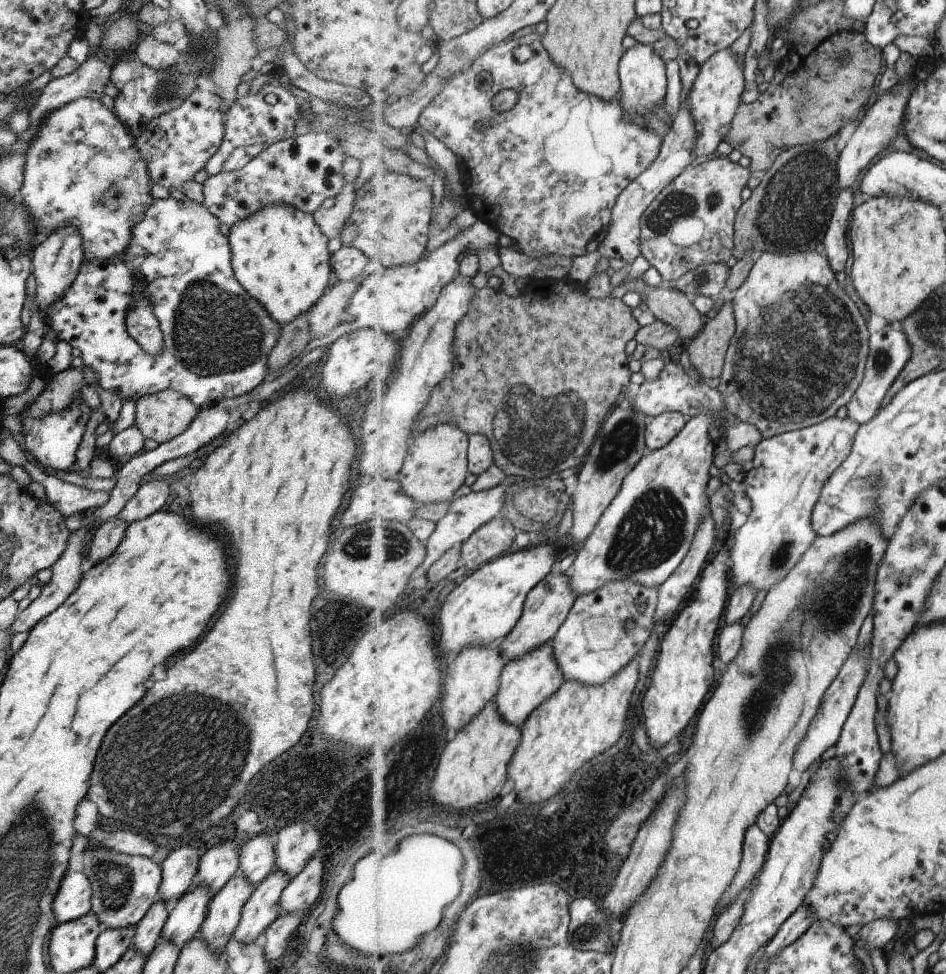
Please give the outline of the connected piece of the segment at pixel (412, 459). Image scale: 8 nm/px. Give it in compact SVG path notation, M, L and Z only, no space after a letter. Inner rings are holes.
M453 421L438 423L432 429L415 436L402 471L397 477L402 491L419 504L437 504L447 500L451 502L451 498L463 486L465 478L470 473L469 447L470 434L461 430L461 427Z

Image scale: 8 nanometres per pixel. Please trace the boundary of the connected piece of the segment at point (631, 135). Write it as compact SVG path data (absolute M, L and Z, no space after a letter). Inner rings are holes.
M534 32L518 38L509 38L495 45L491 50L484 52L465 72L459 73L446 84L441 94L439 94L436 99L433 99L429 103L429 106L425 108L425 112L421 114L419 120L415 122L415 127L420 130L429 131L449 148L449 150L454 152L463 178L464 195L467 197L471 210L473 210L479 219L499 229L503 236L514 239L517 248L520 248L526 255L533 258L581 258L583 254L587 254L589 242L594 240L605 226L610 226L612 214L620 194L632 184L634 179L641 176L641 173L644 173L657 160L657 157L660 156L660 148L663 146L664 138L670 131L671 126L667 120L668 112L666 109L666 102L665 105L657 107L654 113L630 117L626 115L622 107L622 94L619 94L619 96L612 101L606 101L600 96L582 91L574 83L572 74L552 59L550 52L544 47L543 38L544 36L542 34ZM525 42L528 42L530 48L534 51L533 56L528 61L519 62L519 60L515 58L513 50ZM483 72L487 72L487 76L489 76L489 74L492 76L493 82L489 90L479 90L479 86L477 86L479 74L483 74ZM503 88L514 89L519 99L512 109L504 112L497 112L497 110L493 108L493 98L495 98L495 94L501 92Z

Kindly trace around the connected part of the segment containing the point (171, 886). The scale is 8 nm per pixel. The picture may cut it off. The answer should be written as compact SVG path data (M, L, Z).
M192 843L174 847L160 864L161 882L158 898L172 905L191 888L198 871L197 848Z

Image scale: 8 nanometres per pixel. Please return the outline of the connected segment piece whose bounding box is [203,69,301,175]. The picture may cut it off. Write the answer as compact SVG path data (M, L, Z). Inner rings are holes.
M283 70L273 72L273 75L275 74L279 75L279 84L267 84L256 94L237 97L223 112L224 135L219 148L204 164L203 169L207 174L216 175L220 172L239 170L268 146L293 137L293 127L295 120L299 118L298 110L301 100L283 87L285 83L290 84Z

